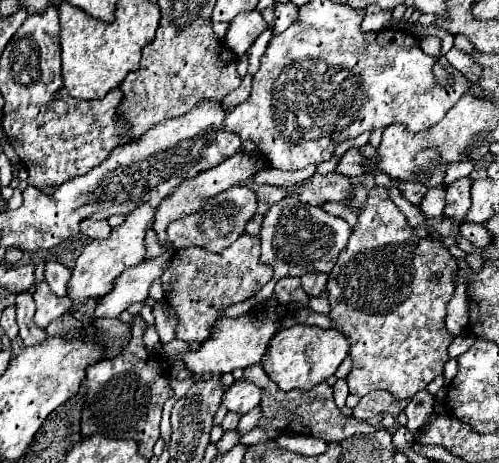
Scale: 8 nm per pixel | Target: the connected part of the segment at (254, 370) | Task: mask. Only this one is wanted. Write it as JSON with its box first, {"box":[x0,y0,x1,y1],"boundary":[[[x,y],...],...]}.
{"box":[242,365,376,443],"boundary":[[[252,365],[252,367],[244,369],[242,379],[250,381],[262,389],[262,401],[260,401],[262,417],[258,419],[258,427],[270,427],[278,433],[288,431],[288,433],[298,433],[298,435],[310,435],[310,437],[324,439],[326,443],[344,441],[352,435],[368,435],[376,429],[366,421],[342,415],[342,411],[334,403],[332,385],[328,385],[328,383],[316,385],[314,389],[308,389],[308,391],[288,391],[286,393],[286,391],[278,389],[278,385],[264,373],[264,369],[260,365]]]}

